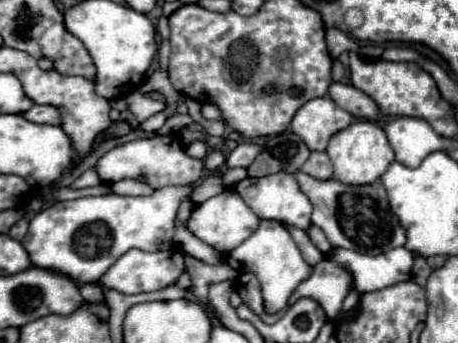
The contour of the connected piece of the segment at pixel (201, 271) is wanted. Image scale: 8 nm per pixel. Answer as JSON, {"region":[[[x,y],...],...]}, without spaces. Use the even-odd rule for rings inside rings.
{"region":[[[186,257],[186,273],[192,275],[192,295],[196,299],[200,299],[206,307],[208,313],[216,315],[212,305],[208,305],[208,299],[206,299],[206,293],[208,293],[208,285],[210,283],[216,283],[216,281],[228,281],[228,279],[236,279],[238,277],[238,271],[232,269],[226,261],[222,265],[208,265],[200,259],[194,259],[194,257]]]}

